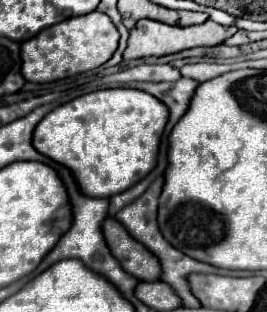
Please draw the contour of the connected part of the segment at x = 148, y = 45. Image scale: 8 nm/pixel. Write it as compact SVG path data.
M141 19L131 31L129 31L129 39L127 39L127 49L123 53L123 59L137 59L137 57L149 57L149 55L169 55L169 53L179 53L191 47L199 47L199 45L221 45L225 39L229 39L231 35L237 33L237 27L223 27L215 21L205 21L201 25L191 25L191 27L171 27L159 21L151 21L151 19Z

